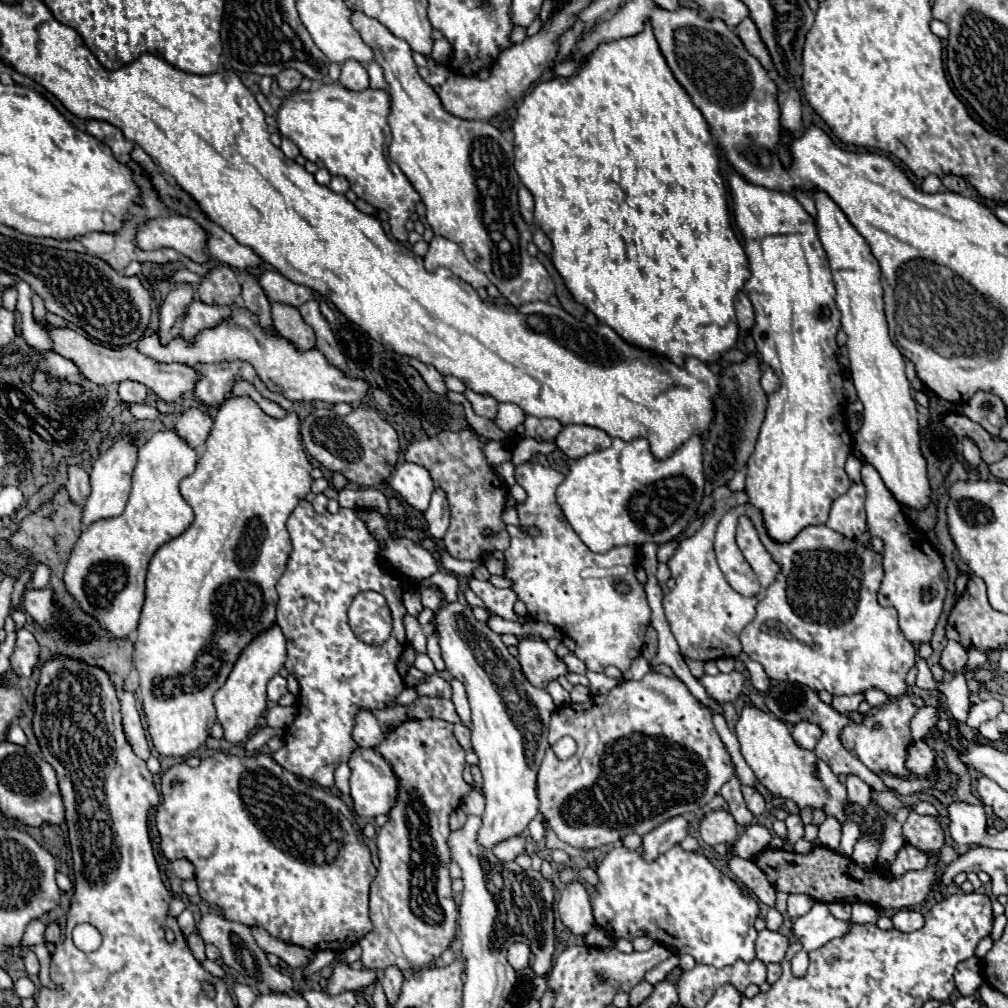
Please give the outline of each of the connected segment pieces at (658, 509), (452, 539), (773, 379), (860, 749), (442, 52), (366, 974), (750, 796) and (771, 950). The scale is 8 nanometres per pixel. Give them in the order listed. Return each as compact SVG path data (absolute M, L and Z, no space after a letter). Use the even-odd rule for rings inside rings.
M692 436L682 444L670 458L656 460L650 452L646 440L638 438L624 442L620 438L612 440L610 448L596 450L578 458L564 476L564 482L556 490L556 500L578 538L596 554L604 554L616 546L642 546L646 542L664 544L678 538L684 528L696 518L696 510L702 502L704 472L702 472L702 440Z
M464 428L460 432L440 432L434 438L416 440L404 450L404 460L424 466L430 472L434 486L446 492L450 504L450 528L442 542L450 556L458 560L480 562L482 554L490 554L496 550L504 552L510 546L502 522L508 486L488 464L482 448L484 442L480 440L480 436L472 428ZM482 528L498 528L498 536L484 538Z
M766 368L766 370L764 370L760 382L762 382L762 390L764 390L766 394L772 394L772 392L778 390L778 386L780 386L780 380L778 380L778 376L774 374L772 368Z
M904 694L898 700L890 700L886 706L878 708L872 716L866 714L862 722L850 722L848 726L844 726L844 730L840 732L840 742L854 758L858 758L872 772L910 778L912 770L906 766L906 754L910 748L908 744L912 744L910 720L922 706L924 706L924 700L916 694Z
M440 38L434 42L434 48L432 48L432 58L436 62L448 62L450 60L450 54L452 54L452 44L446 40L446 38Z
M340 962L334 968L332 978L328 980L328 994L342 994L348 990L362 990L372 986L376 980L380 980L380 970L372 970L372 968L362 968L362 970L354 970L350 966L346 966L344 962Z
M742 786L742 796L744 796L744 800L746 800L748 810L750 810L754 816L760 816L760 814L766 810L766 802L764 802L762 794L760 794L756 788Z
M762 930L758 932L758 938L756 938L756 956L764 962L764 964L770 964L770 962L782 962L784 960L784 954L788 950L788 938L778 934L778 932L772 932L772 930Z

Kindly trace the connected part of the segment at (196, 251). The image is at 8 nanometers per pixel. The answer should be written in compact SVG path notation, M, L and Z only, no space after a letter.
M180 214L156 218L142 226L136 236L136 242L142 250L172 248L198 264L208 262L206 240L208 234L196 220Z

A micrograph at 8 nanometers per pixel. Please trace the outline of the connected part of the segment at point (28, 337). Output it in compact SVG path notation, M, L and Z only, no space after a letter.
M30 312L30 316L28 316L28 320L24 318L24 322L22 322L22 338L24 338L32 348L36 348L36 350L54 352L52 340L48 340L48 332L34 322L32 312Z

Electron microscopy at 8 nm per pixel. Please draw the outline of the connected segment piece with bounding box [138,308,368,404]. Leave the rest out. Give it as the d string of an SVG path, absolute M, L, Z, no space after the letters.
M234 308L234 316L228 322L222 322L216 328L204 330L196 336L194 346L188 346L182 338L172 340L168 346L162 346L158 342L158 336L144 336L138 342L138 350L142 354L148 354L150 358L158 362L180 362L186 366L192 366L196 362L224 362L224 360L244 360L254 366L262 382L280 394L284 394L288 400L322 400L322 402L362 402L368 384L364 380L356 380L350 376L344 376L340 370L330 366L326 358L318 350L298 352L288 340L284 340L280 334L268 334L260 330L254 314Z

